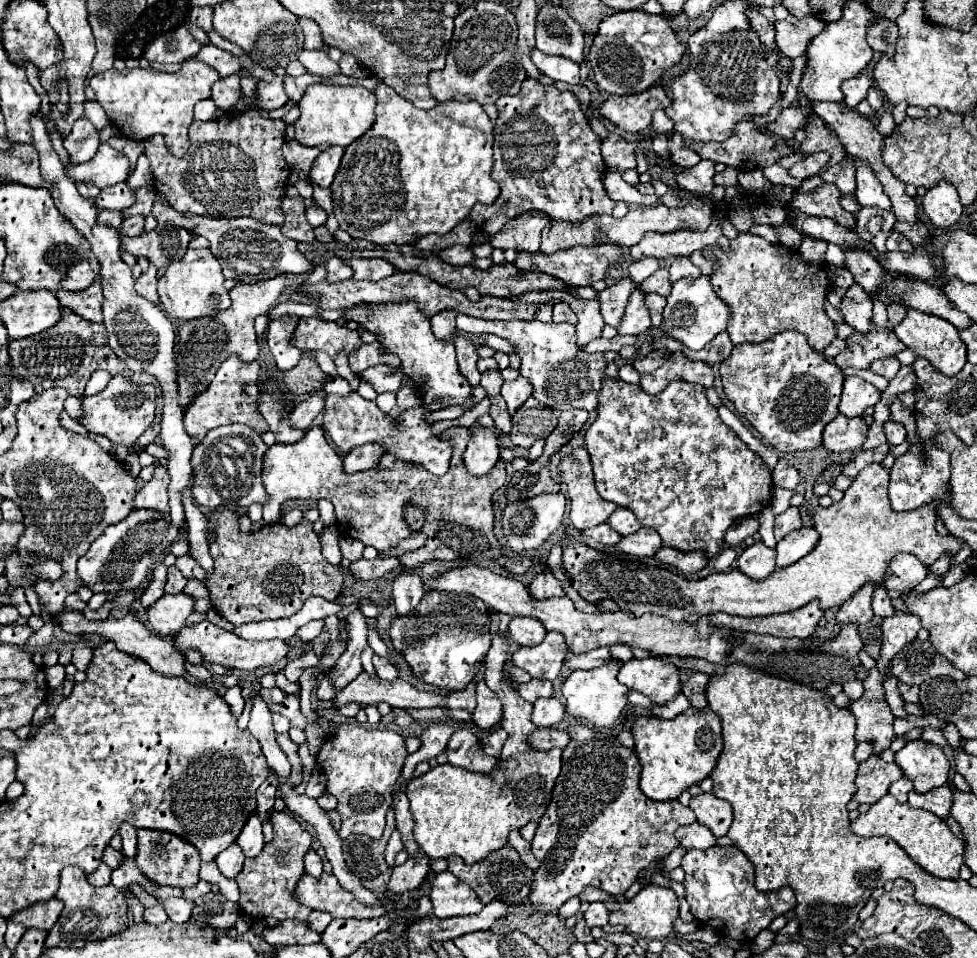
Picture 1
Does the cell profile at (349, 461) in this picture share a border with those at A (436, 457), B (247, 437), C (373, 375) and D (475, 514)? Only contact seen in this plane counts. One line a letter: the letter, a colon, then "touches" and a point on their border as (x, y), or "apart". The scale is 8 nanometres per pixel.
A: touches (369, 443)
B: apart
C: apart
D: touches (362, 470)

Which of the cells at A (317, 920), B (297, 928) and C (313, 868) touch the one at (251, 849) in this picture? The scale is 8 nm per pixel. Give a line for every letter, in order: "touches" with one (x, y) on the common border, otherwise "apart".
A: apart
B: apart
C: apart

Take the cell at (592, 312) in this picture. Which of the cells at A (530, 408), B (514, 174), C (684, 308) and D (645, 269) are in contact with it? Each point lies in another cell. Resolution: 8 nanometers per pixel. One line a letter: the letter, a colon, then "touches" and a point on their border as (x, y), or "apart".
A: apart
B: apart
C: apart
D: apart

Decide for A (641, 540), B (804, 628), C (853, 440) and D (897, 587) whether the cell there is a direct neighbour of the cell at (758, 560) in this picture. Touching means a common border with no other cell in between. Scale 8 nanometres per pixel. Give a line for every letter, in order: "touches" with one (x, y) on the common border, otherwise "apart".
A: apart
B: apart
C: apart
D: apart

